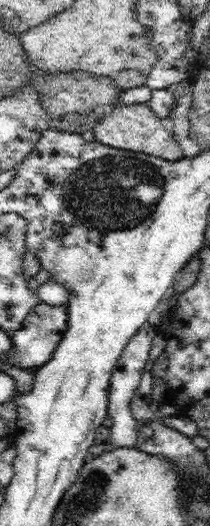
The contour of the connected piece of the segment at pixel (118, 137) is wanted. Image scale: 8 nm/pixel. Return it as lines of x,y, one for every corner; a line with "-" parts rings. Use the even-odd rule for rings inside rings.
148,103
112,107
99,121
95,121
91,130
97,141
117,149
146,153
167,161
177,161
177,159
183,159
185,156
181,146
173,140
173,134
168,123
157,117

